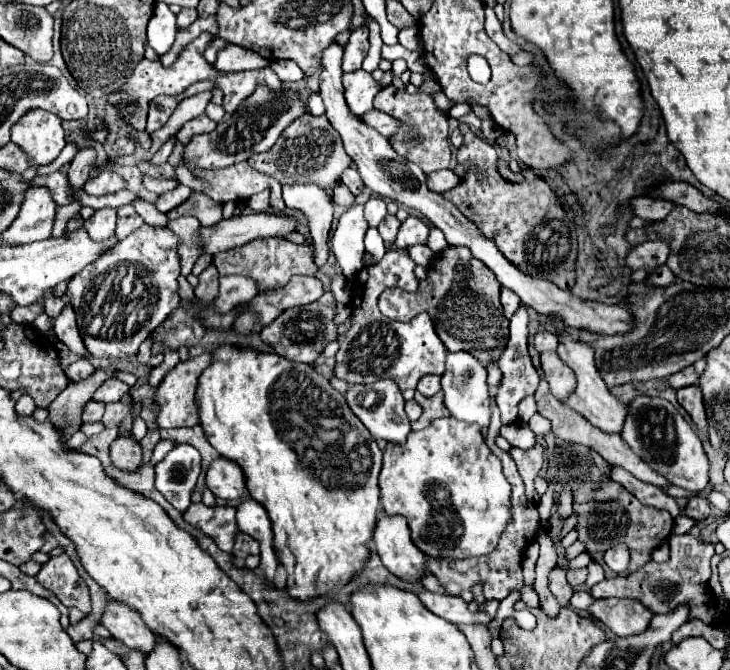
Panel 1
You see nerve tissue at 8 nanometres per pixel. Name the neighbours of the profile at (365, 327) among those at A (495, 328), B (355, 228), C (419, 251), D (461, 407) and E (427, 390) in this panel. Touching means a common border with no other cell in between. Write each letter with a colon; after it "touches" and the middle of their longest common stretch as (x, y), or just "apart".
A: touches (414, 316)
B: touches (356, 275)
C: touches (410, 257)
D: touches (444, 363)
E: touches (424, 376)

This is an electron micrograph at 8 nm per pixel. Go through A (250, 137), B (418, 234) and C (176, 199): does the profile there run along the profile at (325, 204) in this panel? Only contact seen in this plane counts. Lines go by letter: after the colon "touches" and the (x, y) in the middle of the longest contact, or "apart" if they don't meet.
A: apart
B: apart
C: apart

